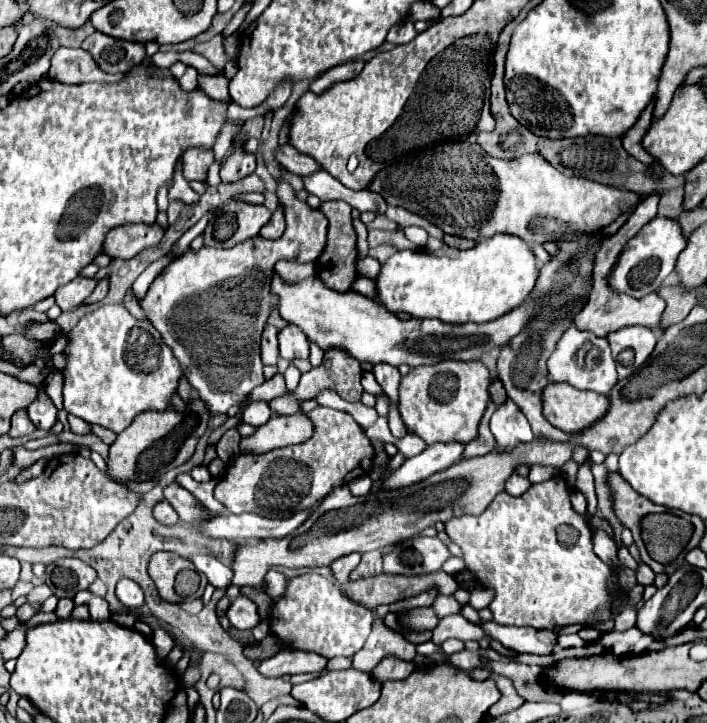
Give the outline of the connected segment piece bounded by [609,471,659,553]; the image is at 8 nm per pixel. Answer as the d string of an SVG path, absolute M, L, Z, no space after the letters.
M609 471L609 487L613 487L611 497L613 497L613 509L615 509L617 519L627 529L631 529L635 545L643 553L645 545L639 535L639 519L647 513L657 513L659 507L655 503L651 503L649 499L637 495L637 491L633 491L633 487L629 487L629 483L625 483L625 479L621 479L621 475L615 471Z

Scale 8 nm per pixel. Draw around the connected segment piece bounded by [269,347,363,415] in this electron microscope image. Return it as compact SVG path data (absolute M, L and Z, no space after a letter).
M331 347L329 351L325 351L325 359L323 359L321 367L313 367L311 371L303 373L301 381L299 381L299 387L295 391L291 391L289 395L273 399L269 403L269 407L273 411L277 411L279 415L293 415L293 413L299 411L301 401L313 399L323 389L337 391L341 395L341 399L345 399L345 401L359 401L361 393L363 393L363 387L361 387L361 363L357 359L353 359L347 351L341 351L339 347Z

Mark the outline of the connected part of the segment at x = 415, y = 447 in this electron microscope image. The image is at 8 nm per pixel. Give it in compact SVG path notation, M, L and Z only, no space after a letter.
M407 433L401 441L397 441L395 437L391 437L391 439L389 439L389 443L397 445L397 449L399 449L405 457L413 457L413 455L421 453L421 451L427 447L427 445L425 445L417 435L413 435L413 433Z

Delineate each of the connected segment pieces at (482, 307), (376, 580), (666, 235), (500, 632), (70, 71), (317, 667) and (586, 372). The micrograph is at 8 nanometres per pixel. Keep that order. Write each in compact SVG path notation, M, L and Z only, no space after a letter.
M503 233L489 239L479 239L479 243L467 251L453 249L447 245L443 245L437 251L401 249L383 263L381 273L377 277L377 293L379 293L379 301L391 313L405 311L417 319L439 319L443 323L469 323L469 321L485 323L519 307L533 291L537 283L537 275L539 275L539 267L529 243L525 243L515 235Z
M437 571L433 575L415 575L415 577L379 573L375 577L351 583L347 587L347 595L357 603L365 603L367 607L375 609L377 605L389 605L393 601L407 599L429 589L435 589L437 593L443 595L451 595L457 589L457 583L445 571Z
M657 215L633 239L629 239L629 243L625 243L621 255L617 257L617 263L613 265L613 271L609 273L609 287L613 287L613 291L621 291L637 299L657 291L663 279L675 269L679 251L683 251L685 245L687 239L679 221Z
M483 621L479 625L485 631L487 639L495 639L503 647L513 649L515 653L549 655L553 651L553 645L557 643L555 631L537 631L531 627L505 627L495 621Z
M59 47L51 59L49 79L61 83L85 83L85 81L111 81L111 75L103 73L87 51Z
M283 649L271 659L261 661L257 669L265 677L281 677L281 675L293 675L293 673L323 673L325 665L327 665L327 659L321 659L321 655L317 653Z
M571 325L563 333L563 337L559 339L555 351L547 361L547 367L549 367L549 377L555 383L569 383L577 389L595 391L601 395L607 395L617 383L617 369L615 369L615 361L611 357L607 339L597 337L591 331L579 331L575 325Z

